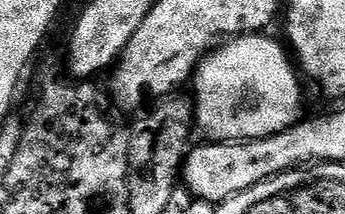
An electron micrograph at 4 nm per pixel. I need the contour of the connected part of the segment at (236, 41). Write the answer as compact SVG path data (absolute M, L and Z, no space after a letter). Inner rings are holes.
M269 34L226 39L198 64L191 77L191 108L195 113L196 127L205 135L206 141L263 140L286 132L302 119L302 77L286 45L280 39L272 40L265 35Z

